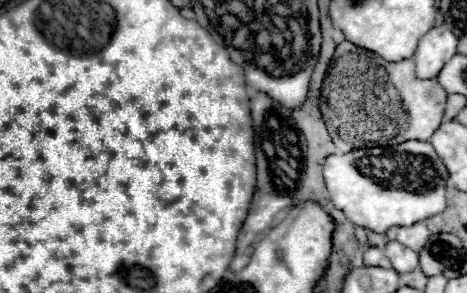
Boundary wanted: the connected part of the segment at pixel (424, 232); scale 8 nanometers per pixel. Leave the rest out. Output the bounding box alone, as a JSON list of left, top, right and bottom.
[387,222,431,252]

